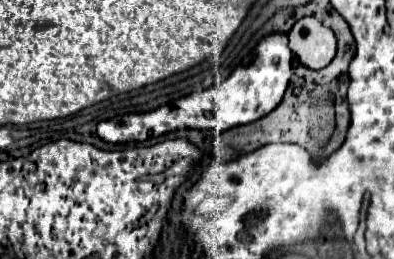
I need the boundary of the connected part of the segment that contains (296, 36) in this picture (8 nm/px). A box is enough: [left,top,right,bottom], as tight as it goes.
[289,17,337,71]

